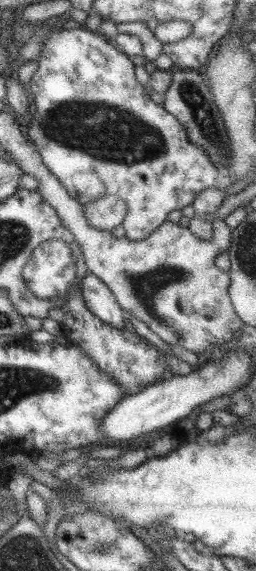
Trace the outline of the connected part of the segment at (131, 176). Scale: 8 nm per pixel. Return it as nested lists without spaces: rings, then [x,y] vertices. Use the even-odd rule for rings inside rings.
[[[74,24],[59,31],[49,31],[38,62],[38,69],[29,83],[35,100],[35,113],[29,123],[29,139],[38,147],[42,162],[49,171],[60,179],[68,194],[83,205],[103,195],[119,196],[127,203],[128,210],[122,225],[129,240],[149,237],[167,221],[171,211],[192,205],[200,191],[207,188],[225,189],[232,184],[232,177],[218,170],[210,162],[206,151],[190,142],[183,124],[150,99],[144,85],[136,78],[134,67],[137,59],[123,53],[104,36]],[[79,173],[93,173],[97,189],[93,183],[91,193],[79,194],[71,179]]]

